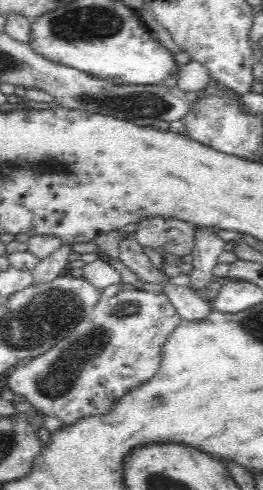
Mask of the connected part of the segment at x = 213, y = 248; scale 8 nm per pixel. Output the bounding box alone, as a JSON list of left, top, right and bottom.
[189,225,225,298]

